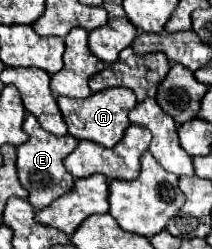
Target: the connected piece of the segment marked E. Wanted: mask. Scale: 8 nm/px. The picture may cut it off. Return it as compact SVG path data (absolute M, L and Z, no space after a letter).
M29 114L23 122L23 132L29 134L29 140L25 144L21 144L17 148L17 174L19 174L19 182L21 186L29 192L29 204L35 210L41 210L45 206L49 206L53 200L57 200L59 196L67 194L73 186L73 176L65 170L63 166L63 158L67 154L73 152L73 148L77 146L77 138L73 138L71 134L65 136L55 136L45 132L37 118L33 114Z

